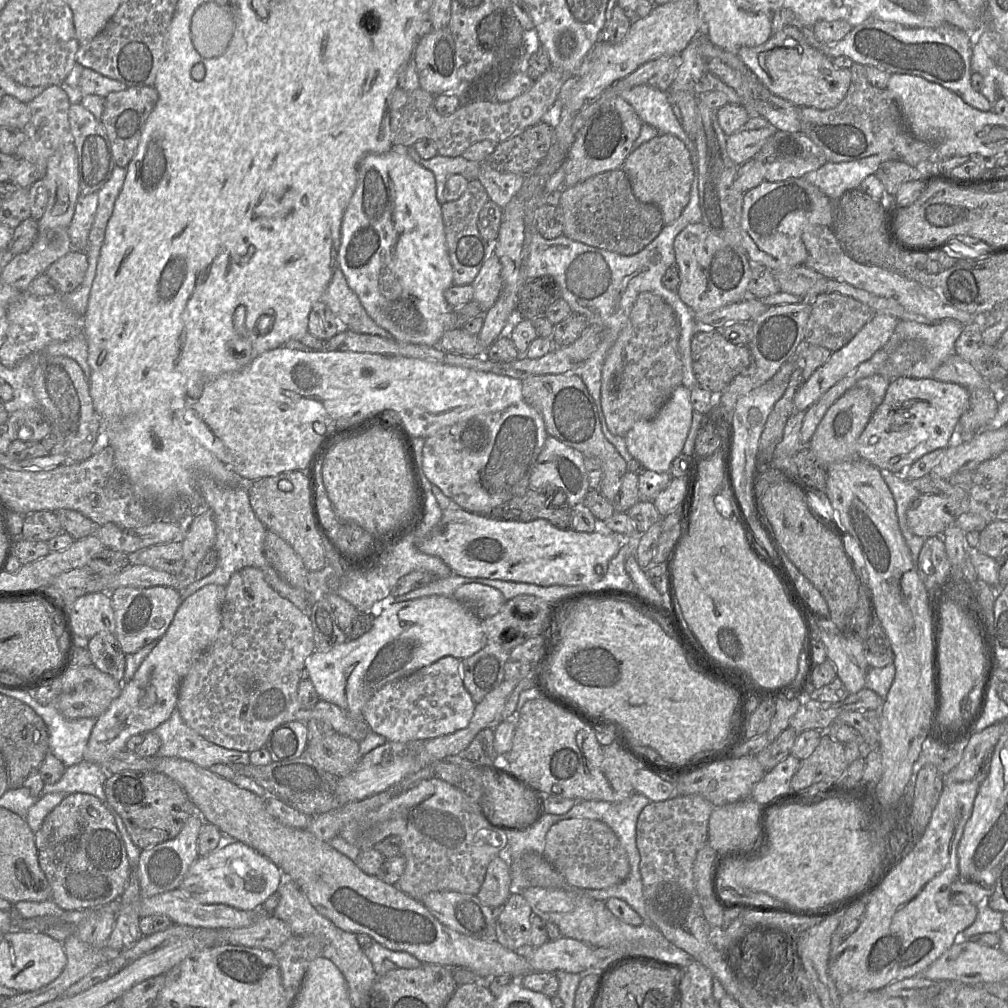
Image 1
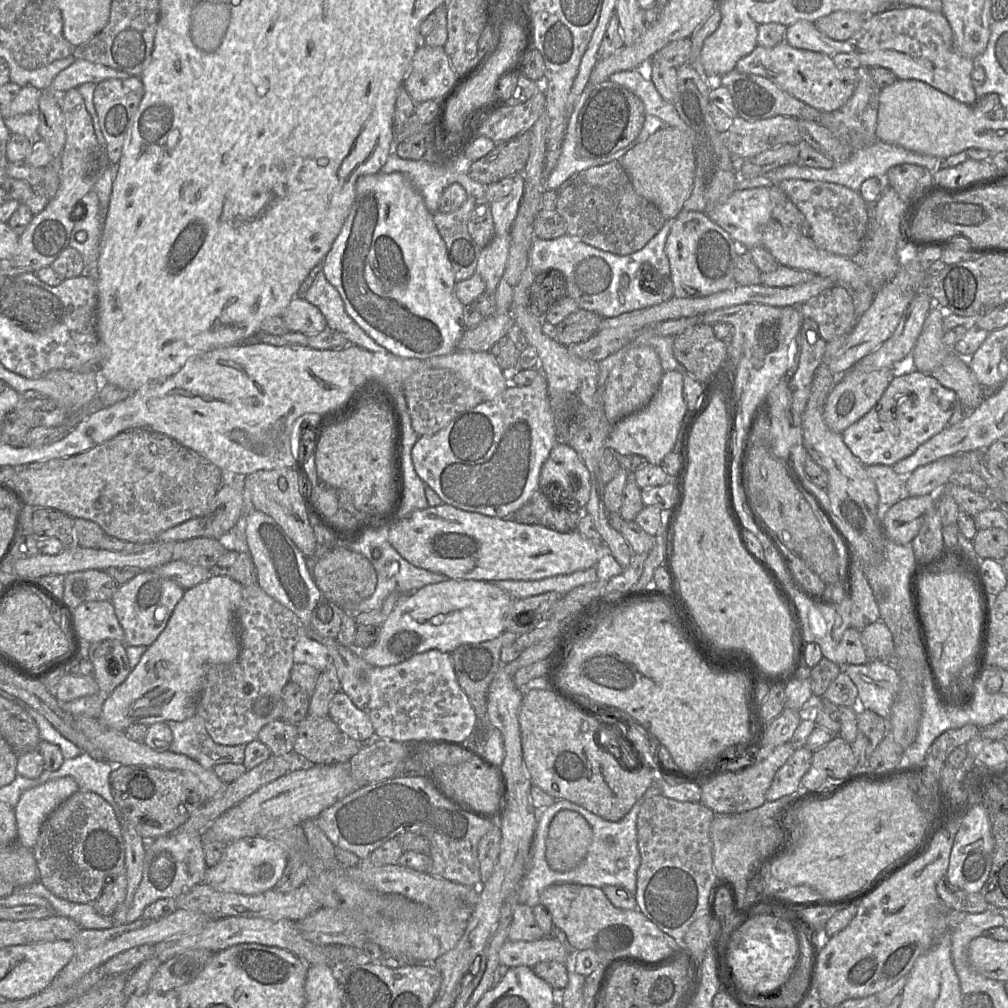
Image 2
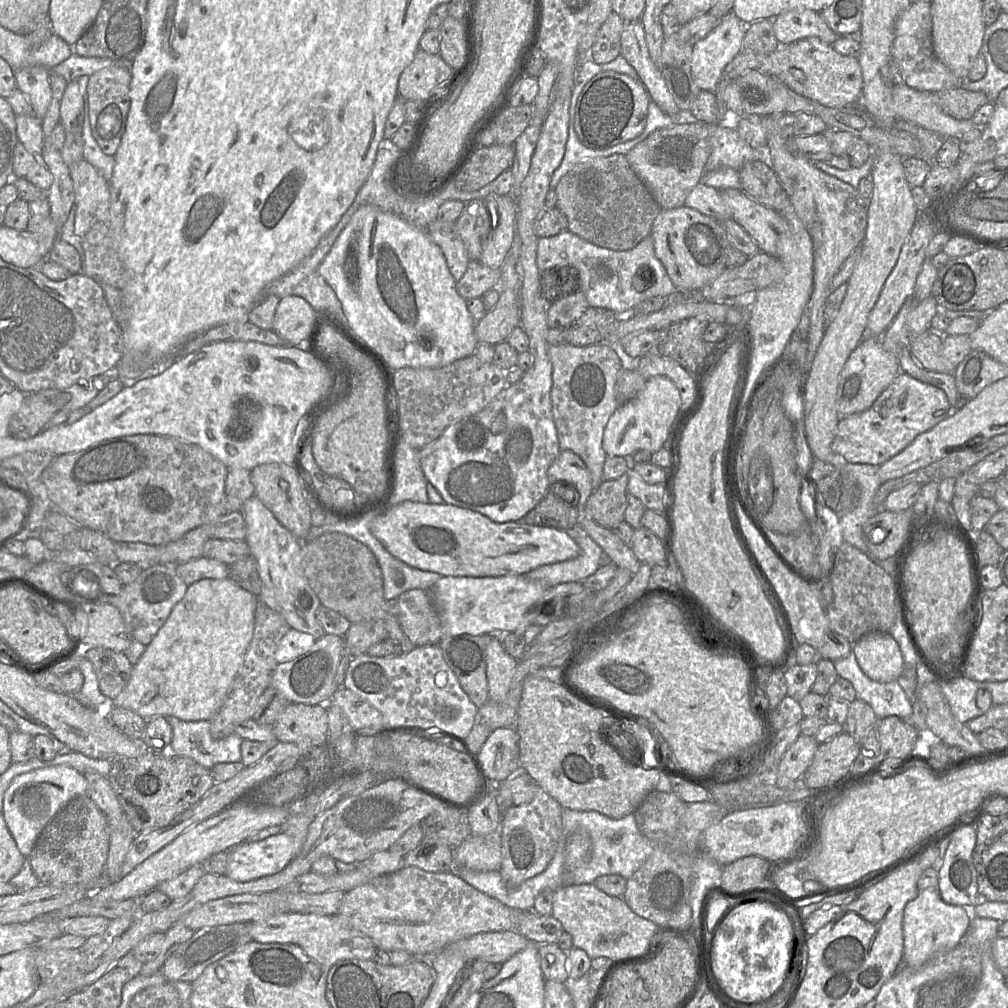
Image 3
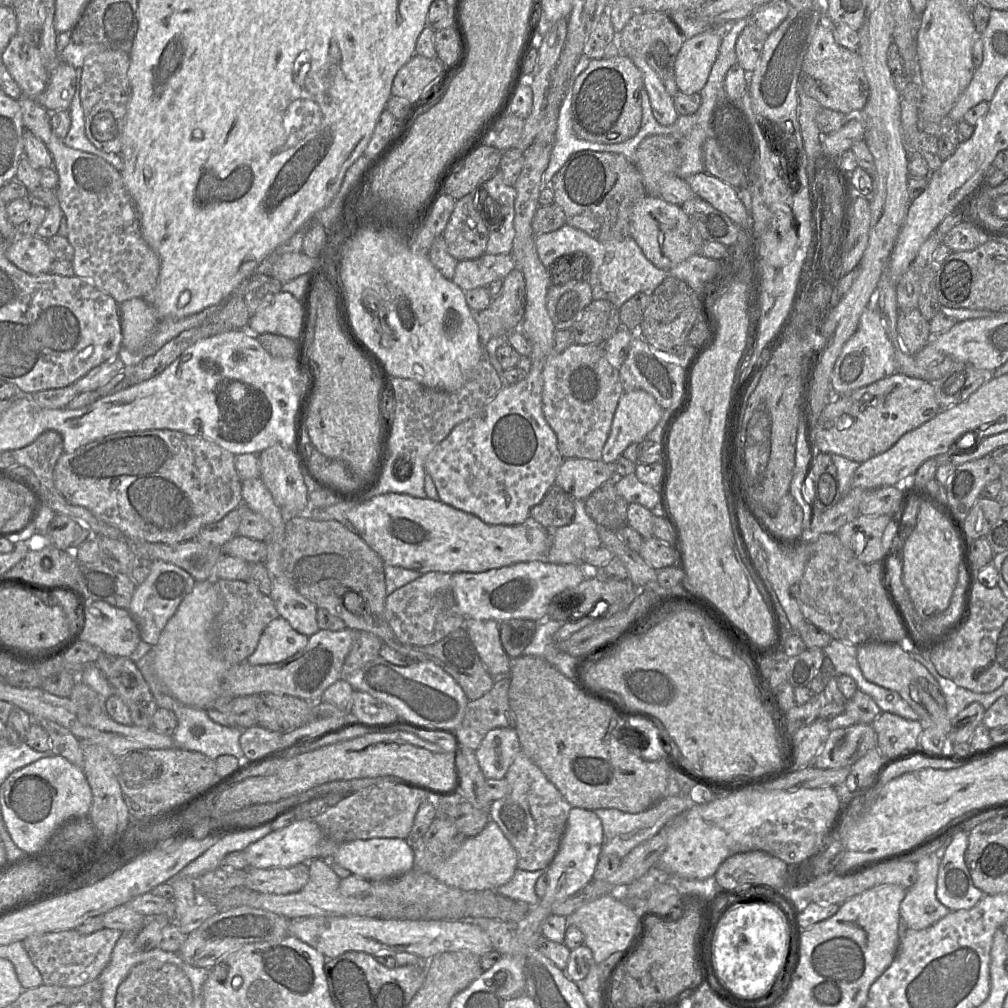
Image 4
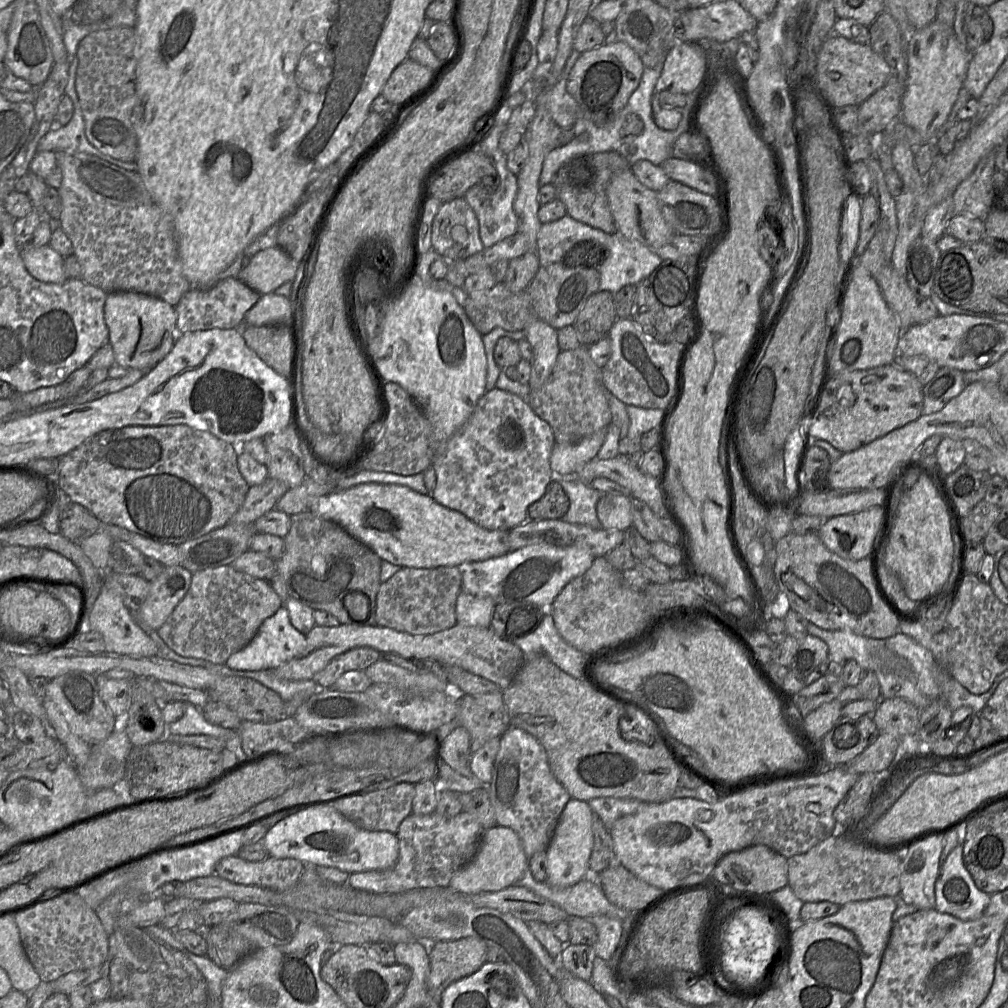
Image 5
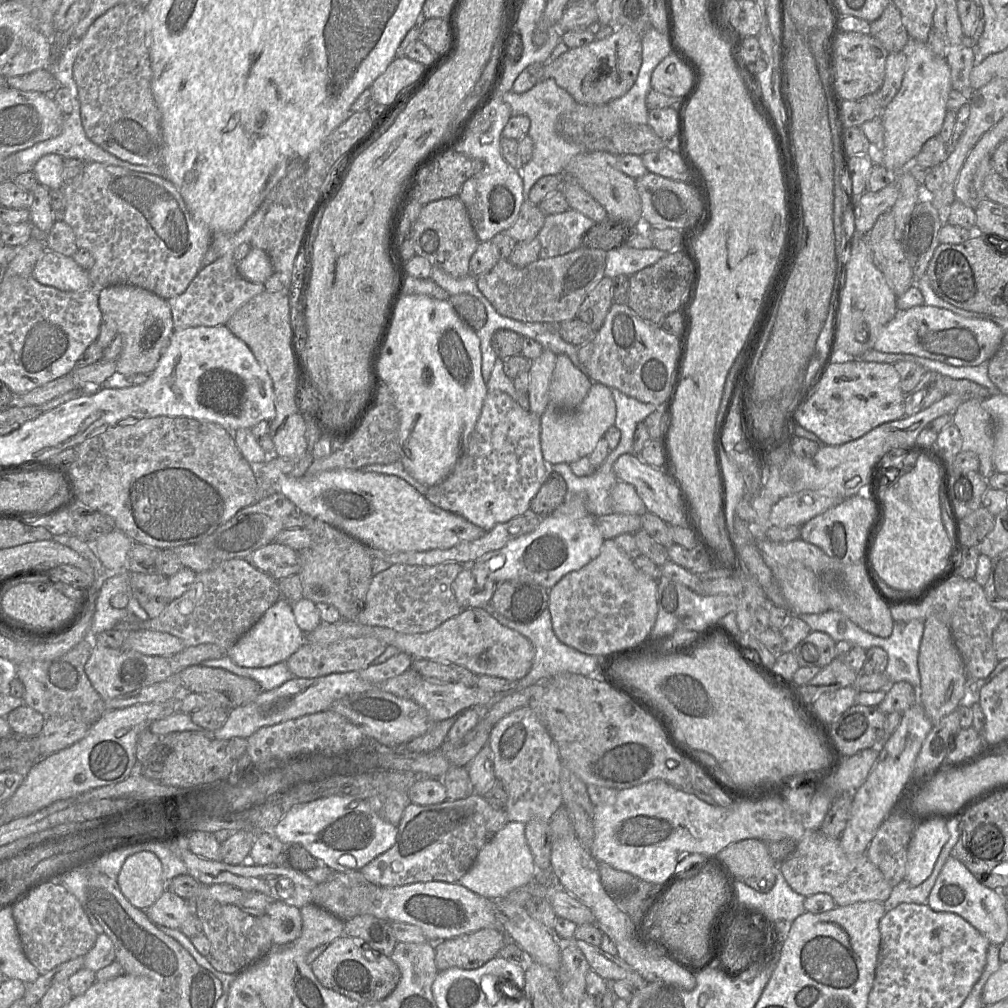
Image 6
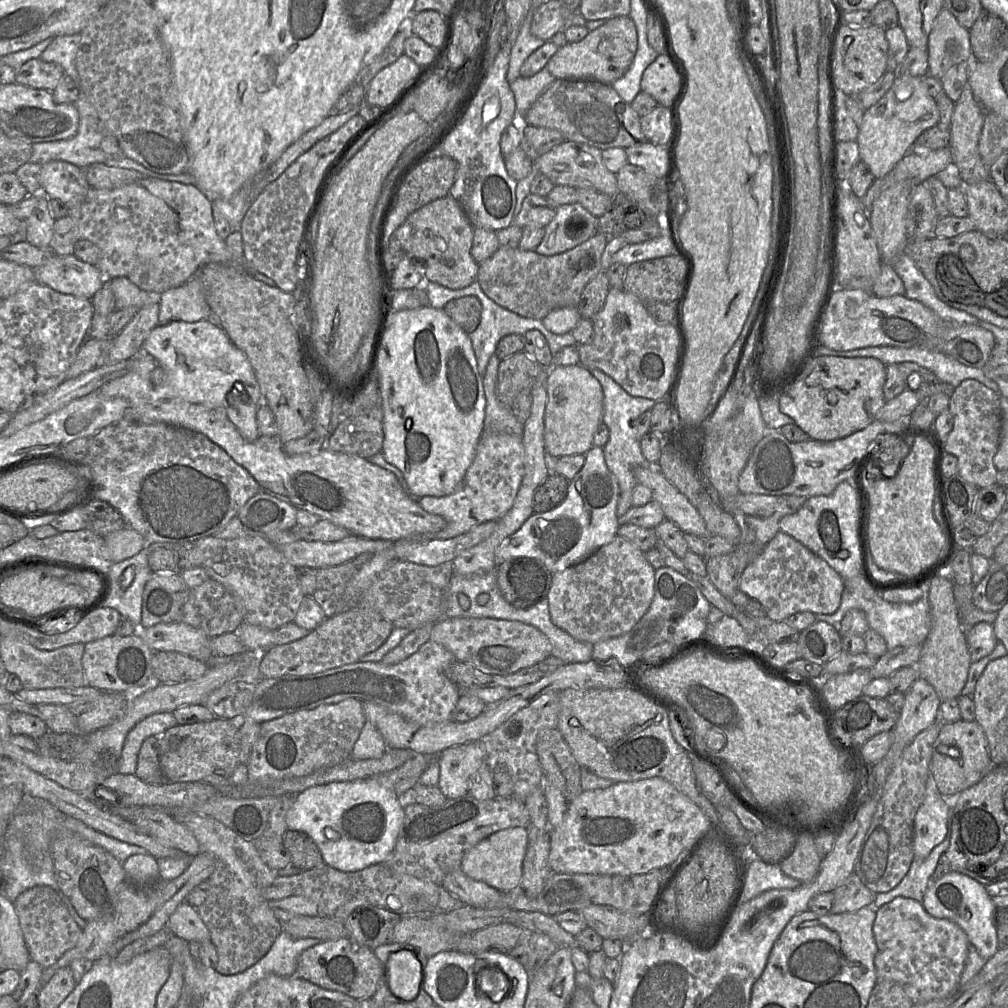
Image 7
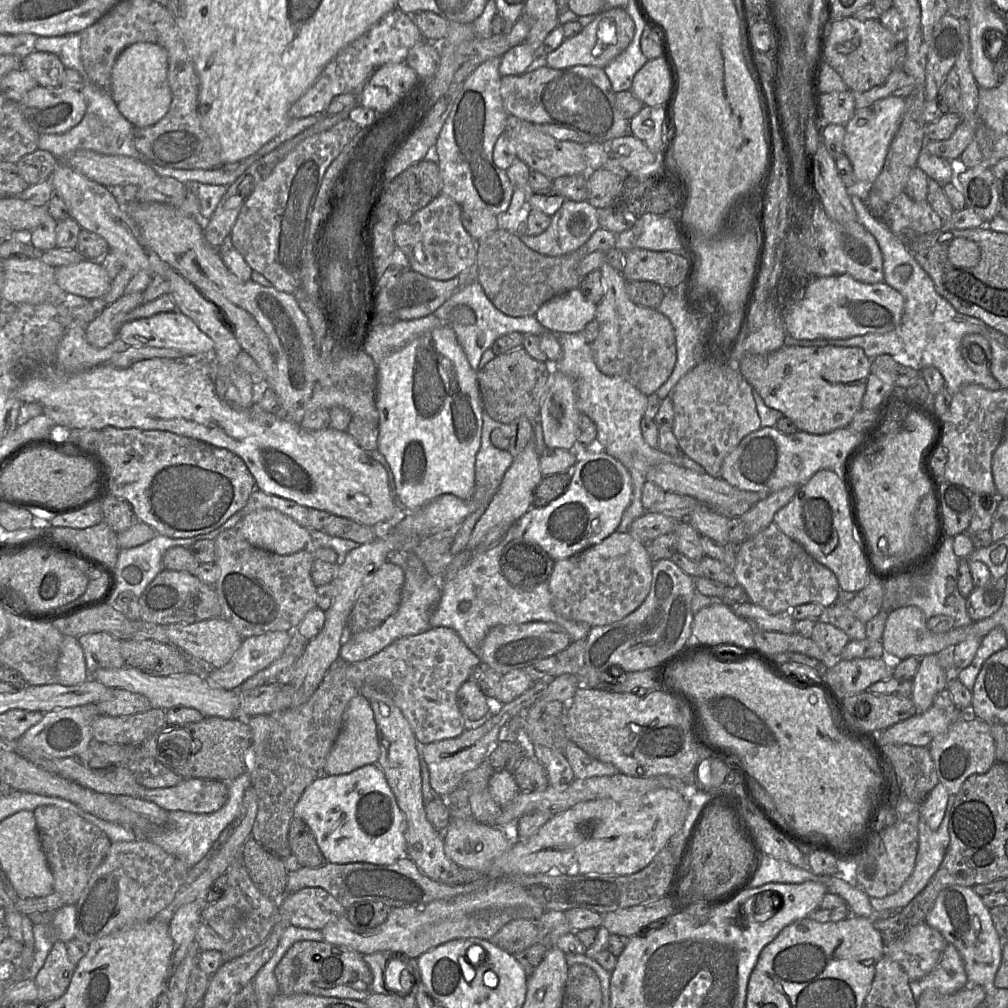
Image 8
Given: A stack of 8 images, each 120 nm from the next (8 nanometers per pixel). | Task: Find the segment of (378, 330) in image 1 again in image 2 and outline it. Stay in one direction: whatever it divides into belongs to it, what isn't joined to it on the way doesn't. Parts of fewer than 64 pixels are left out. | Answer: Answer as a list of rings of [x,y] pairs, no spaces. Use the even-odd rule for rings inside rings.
[[[321,271],[304,299],[315,305],[324,315],[328,328],[341,332],[353,344],[371,352],[387,353],[388,351],[376,343],[346,312],[344,302]]]

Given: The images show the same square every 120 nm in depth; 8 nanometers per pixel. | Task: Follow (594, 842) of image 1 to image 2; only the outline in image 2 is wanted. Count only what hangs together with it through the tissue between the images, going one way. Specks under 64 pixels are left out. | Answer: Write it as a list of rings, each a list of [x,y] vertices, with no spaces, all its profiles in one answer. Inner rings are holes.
[[[561,810],[552,819],[546,839],[546,861],[557,872],[579,865],[592,844],[591,825],[578,812]]]

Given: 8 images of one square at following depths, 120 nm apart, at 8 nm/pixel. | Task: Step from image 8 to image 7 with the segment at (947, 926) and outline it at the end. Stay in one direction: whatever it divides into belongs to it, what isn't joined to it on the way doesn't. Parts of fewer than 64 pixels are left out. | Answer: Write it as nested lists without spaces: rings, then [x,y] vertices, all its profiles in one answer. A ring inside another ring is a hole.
[[[950,872],[930,884],[922,900],[922,905],[932,917],[950,920],[961,927],[966,933],[970,945],[976,948],[984,960],[988,961],[999,950],[995,921],[997,908],[986,892],[985,886],[976,880],[958,872]]]

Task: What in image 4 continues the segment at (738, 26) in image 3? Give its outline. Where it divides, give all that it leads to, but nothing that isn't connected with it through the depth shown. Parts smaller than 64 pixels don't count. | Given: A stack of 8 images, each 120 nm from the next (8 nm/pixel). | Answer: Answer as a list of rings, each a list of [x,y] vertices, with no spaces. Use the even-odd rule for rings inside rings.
[[[713,27],[685,40],[675,62],[676,83],[680,92],[699,93],[705,86],[717,58],[727,27]]]

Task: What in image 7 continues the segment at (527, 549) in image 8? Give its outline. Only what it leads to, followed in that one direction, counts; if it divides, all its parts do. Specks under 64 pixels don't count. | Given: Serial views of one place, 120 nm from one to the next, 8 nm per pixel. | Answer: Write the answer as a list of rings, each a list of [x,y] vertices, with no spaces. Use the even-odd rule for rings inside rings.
[[[528,557],[506,560],[496,568],[502,596],[517,608],[530,607],[546,598],[552,575],[540,561]]]

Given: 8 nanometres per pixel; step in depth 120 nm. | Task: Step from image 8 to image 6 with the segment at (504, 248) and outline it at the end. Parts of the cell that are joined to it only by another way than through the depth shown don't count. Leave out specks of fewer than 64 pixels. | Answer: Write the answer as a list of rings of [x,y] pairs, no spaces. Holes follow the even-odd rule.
[[[579,247],[567,254],[541,259],[519,268],[499,260],[486,274],[476,278],[477,287],[502,316],[530,323],[561,323],[577,317],[587,293],[604,277],[607,252]]]

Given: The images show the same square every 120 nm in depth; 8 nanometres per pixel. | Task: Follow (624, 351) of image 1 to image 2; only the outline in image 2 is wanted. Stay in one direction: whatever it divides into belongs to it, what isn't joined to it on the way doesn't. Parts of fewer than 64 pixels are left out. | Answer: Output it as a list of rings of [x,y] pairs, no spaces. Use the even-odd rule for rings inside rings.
[[[646,345],[632,347],[613,367],[603,393],[604,413],[611,424],[648,405],[657,392],[664,371],[656,351]]]

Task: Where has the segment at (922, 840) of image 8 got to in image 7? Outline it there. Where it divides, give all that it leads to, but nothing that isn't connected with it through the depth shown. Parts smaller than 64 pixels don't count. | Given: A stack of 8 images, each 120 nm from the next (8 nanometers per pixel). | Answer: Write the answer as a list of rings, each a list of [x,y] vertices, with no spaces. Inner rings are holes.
[[[949,799],[949,815],[945,839],[931,851],[927,858],[914,858],[908,873],[899,885],[889,892],[878,893],[874,901],[876,908],[880,908],[898,897],[909,898],[922,903],[924,895],[932,883],[932,875],[938,866],[939,860],[950,846],[953,821],[952,802],[950,800],[953,801],[954,799]]]

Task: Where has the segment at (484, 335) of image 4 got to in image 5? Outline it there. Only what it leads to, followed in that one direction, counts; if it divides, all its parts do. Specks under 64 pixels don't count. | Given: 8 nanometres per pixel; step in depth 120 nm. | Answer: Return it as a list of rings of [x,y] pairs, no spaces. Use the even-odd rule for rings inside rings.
[[[528,250],[520,257],[509,261],[503,282],[513,293],[521,292],[530,284],[539,267],[537,253]]]

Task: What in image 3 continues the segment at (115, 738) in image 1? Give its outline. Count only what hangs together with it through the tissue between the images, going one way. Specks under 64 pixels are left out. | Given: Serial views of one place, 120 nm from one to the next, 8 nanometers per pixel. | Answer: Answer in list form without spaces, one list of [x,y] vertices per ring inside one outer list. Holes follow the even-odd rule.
[[[206,578],[189,585],[184,597],[173,607],[165,624],[133,666],[127,685],[111,700],[110,706],[129,709],[145,720],[157,716],[175,716],[183,721],[211,720],[225,702],[243,665],[253,637],[257,605],[258,596],[229,578]]]

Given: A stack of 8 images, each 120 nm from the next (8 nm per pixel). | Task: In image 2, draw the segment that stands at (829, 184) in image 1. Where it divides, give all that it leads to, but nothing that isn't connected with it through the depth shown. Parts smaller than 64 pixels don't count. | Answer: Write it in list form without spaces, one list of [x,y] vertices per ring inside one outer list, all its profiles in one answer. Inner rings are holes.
[[[878,140],[871,146],[854,151],[853,155],[847,162],[836,164],[832,168],[815,168],[799,165],[798,163],[793,162],[779,166],[765,173],[763,176],[770,179],[774,183],[779,183],[781,180],[785,179],[831,182],[859,192],[861,185],[865,180],[873,177],[884,178],[888,170],[894,166],[901,164],[917,165],[924,167],[933,173],[939,169],[939,160],[941,159],[933,156],[917,154],[906,150],[903,147]]]

